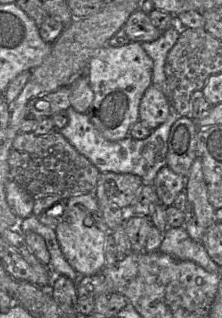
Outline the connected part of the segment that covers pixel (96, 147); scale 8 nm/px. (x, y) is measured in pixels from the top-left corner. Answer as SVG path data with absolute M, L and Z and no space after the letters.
M170 105L167 120L152 130L145 139L137 140L128 136L122 140L109 141L102 136L91 122L87 113L77 112L73 107L66 110L68 114L67 125L58 131L83 156L85 156L100 173L113 172L117 174L133 174L139 176L144 183L151 184L158 171L166 165L167 140L174 122L180 118Z

